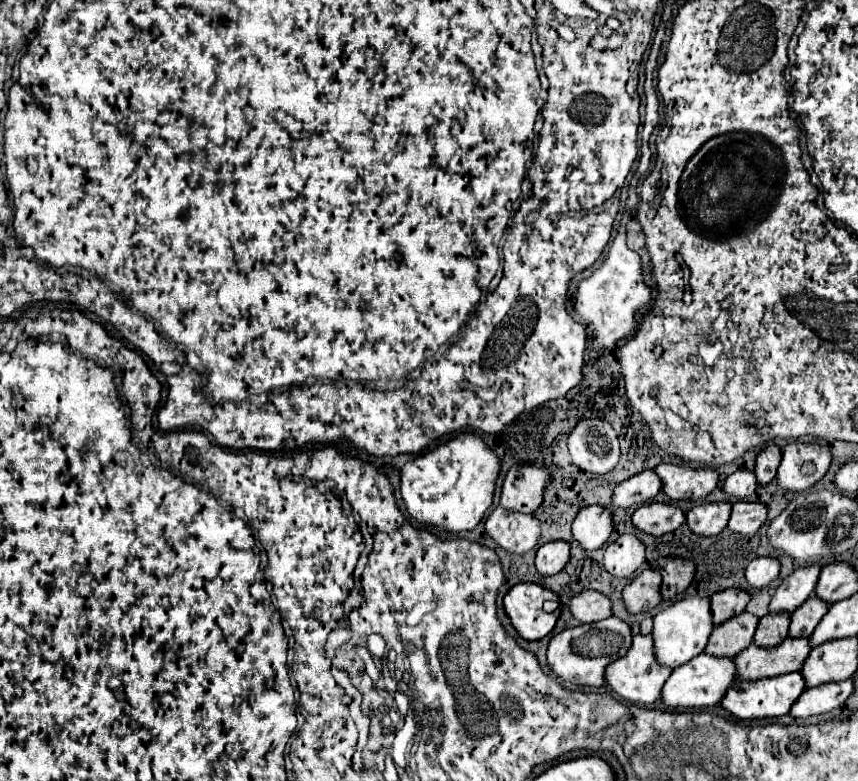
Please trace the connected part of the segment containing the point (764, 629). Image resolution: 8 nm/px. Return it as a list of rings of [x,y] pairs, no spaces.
[[[769,613],[759,619],[753,643],[759,647],[777,647],[777,643],[787,639],[787,629],[789,629],[787,613]]]

